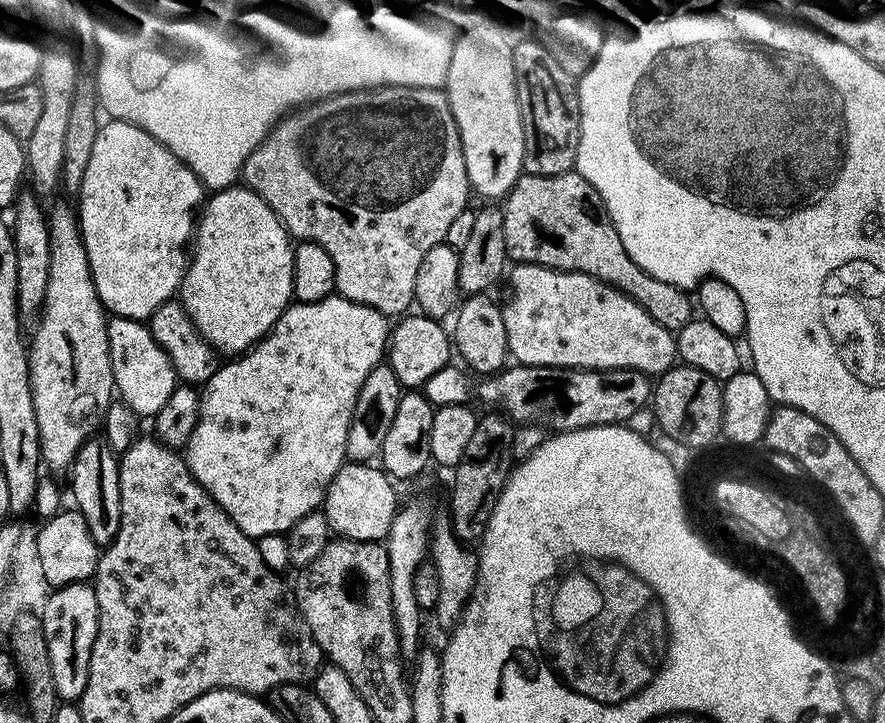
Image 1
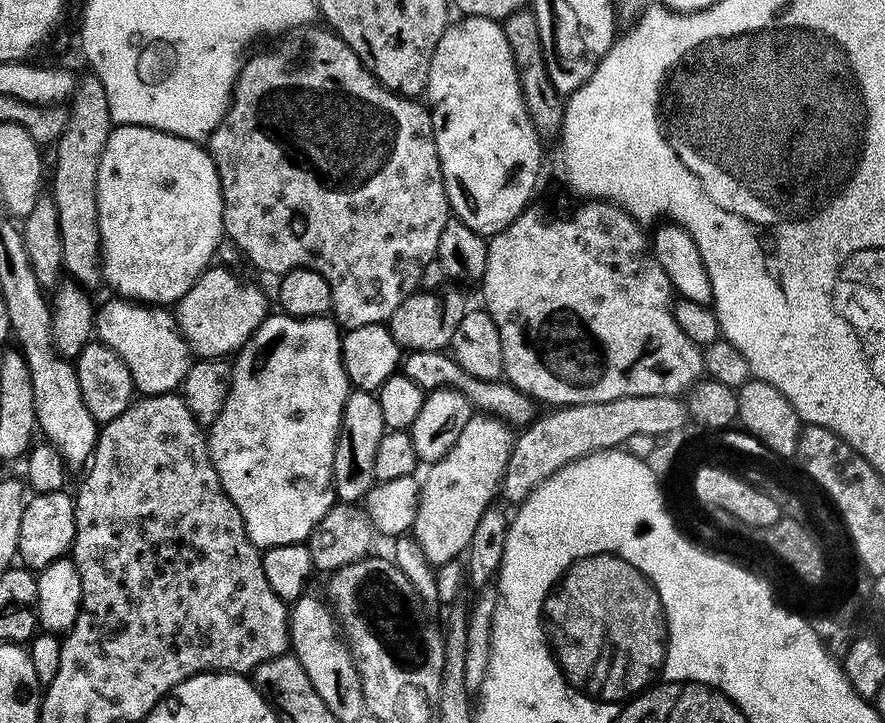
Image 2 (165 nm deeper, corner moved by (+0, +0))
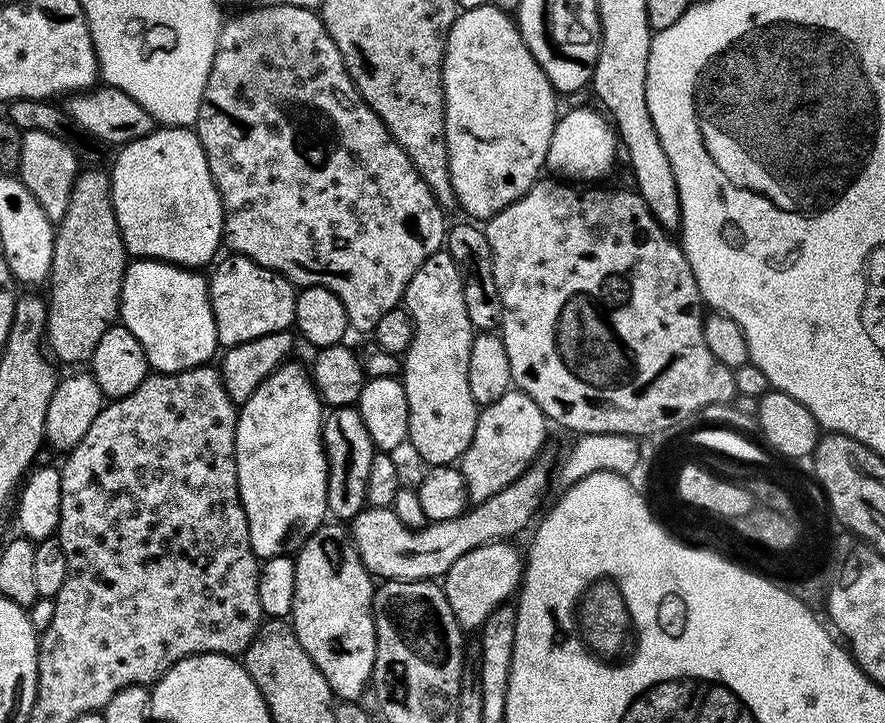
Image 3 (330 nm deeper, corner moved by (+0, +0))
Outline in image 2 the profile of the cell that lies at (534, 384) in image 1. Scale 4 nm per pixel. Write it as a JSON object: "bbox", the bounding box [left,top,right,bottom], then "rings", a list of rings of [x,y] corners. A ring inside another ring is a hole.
{"bbox":[402,350,534,426],"rings":[[[434,350],[409,351],[402,360],[402,374],[414,382],[418,382],[420,388],[425,390],[435,390],[438,388],[454,388],[472,403],[473,409],[489,416],[499,416],[501,420],[509,425],[527,426],[534,419],[532,407],[534,401],[531,396],[520,392],[513,384],[505,382],[503,379],[483,380],[462,370],[458,362],[447,351],[435,352]]]}

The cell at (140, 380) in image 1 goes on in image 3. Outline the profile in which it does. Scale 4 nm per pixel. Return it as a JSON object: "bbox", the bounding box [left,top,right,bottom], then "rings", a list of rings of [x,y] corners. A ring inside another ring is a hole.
{"bbox":[120,258,217,373],"rings":[[[136,258],[124,271],[122,294],[120,295],[120,315],[125,328],[142,342],[142,350],[148,359],[149,369],[157,373],[185,372],[187,368],[198,368],[209,363],[212,355],[217,355],[216,327],[214,314],[208,301],[208,282],[199,271],[181,268],[179,264],[169,264],[162,260]]]}

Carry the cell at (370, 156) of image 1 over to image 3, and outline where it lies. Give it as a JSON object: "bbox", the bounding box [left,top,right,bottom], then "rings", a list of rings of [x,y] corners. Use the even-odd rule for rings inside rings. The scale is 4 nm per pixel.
{"bbox":[194,2,446,333],"rings":[[[287,2],[280,4],[264,4],[261,8],[248,8],[245,12],[240,12],[237,16],[232,16],[223,21],[220,25],[220,33],[216,39],[216,53],[212,59],[212,69],[206,78],[206,86],[202,94],[202,102],[198,106],[198,114],[194,125],[196,137],[202,142],[202,150],[206,154],[206,162],[210,166],[210,174],[212,180],[216,184],[216,189],[220,191],[220,201],[224,207],[224,239],[223,243],[228,244],[233,253],[237,256],[245,256],[250,258],[256,264],[269,268],[272,272],[277,272],[280,276],[284,276],[294,286],[300,288],[309,288],[310,286],[326,286],[326,290],[330,290],[334,294],[338,294],[338,298],[342,302],[342,306],[346,310],[346,318],[349,325],[353,329],[356,328],[360,332],[375,333],[378,322],[382,322],[385,314],[390,314],[390,310],[401,307],[404,291],[410,282],[410,278],[414,278],[414,274],[418,274],[418,266],[422,266],[422,262],[426,262],[426,258],[430,258],[430,254],[441,251],[446,244],[446,223],[444,224],[445,209],[434,198],[434,194],[430,190],[430,186],[426,186],[426,182],[418,174],[418,170],[414,170],[414,166],[410,162],[410,158],[406,154],[406,150],[402,150],[402,146],[398,146],[398,142],[394,142],[394,138],[390,134],[390,130],[382,122],[382,118],[378,118],[378,114],[374,114],[374,110],[370,110],[370,106],[362,98],[362,94],[356,88],[356,83],[350,78],[350,74],[346,70],[346,66],[342,62],[342,54],[338,50],[338,46],[334,46],[334,38],[330,38],[330,34],[326,30],[326,26],[320,21],[319,11],[303,8],[302,6],[290,6]]]}

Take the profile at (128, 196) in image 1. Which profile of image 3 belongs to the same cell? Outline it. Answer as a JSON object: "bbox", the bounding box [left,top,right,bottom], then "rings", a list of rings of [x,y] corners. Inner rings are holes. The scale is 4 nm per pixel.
{"bbox":[110,126,224,270],"rings":[[[160,126],[150,134],[123,145],[117,152],[120,153],[116,156],[116,165],[110,168],[110,175],[112,177],[112,201],[118,218],[120,233],[124,239],[124,247],[128,249],[133,257],[145,260],[162,260],[169,264],[179,264],[181,268],[200,270],[203,269],[203,264],[209,263],[208,265],[211,265],[213,263],[212,255],[219,248],[222,248],[224,239],[224,207],[220,201],[220,191],[216,189],[216,184],[212,180],[210,166],[206,162],[206,154],[202,150],[202,142],[196,137],[195,131],[189,130],[184,126]]]}

